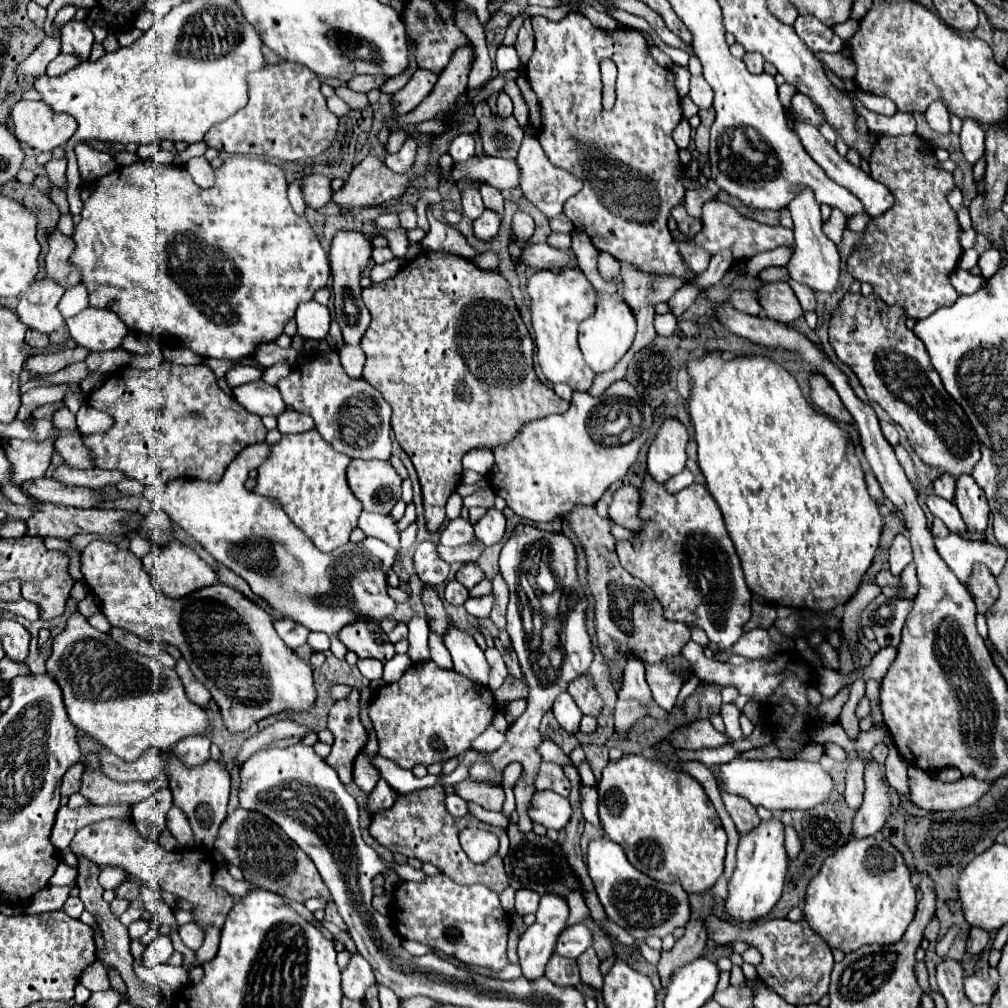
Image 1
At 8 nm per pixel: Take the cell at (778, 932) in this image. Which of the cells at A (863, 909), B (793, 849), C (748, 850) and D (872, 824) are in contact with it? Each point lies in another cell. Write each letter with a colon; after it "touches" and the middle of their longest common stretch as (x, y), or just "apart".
A: touches (818, 933)
B: apart
C: touches (745, 922)
D: apart

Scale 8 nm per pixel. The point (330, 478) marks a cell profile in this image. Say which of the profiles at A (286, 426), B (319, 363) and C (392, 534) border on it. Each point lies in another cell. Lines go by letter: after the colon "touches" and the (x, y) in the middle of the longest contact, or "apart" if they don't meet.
A: touches (298, 433)
B: touches (331, 444)
C: touches (358, 518)

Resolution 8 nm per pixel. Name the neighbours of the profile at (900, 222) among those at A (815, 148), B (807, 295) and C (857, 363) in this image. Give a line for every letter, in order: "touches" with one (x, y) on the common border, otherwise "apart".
A: touches (890, 193)
B: apart
C: touches (890, 306)

